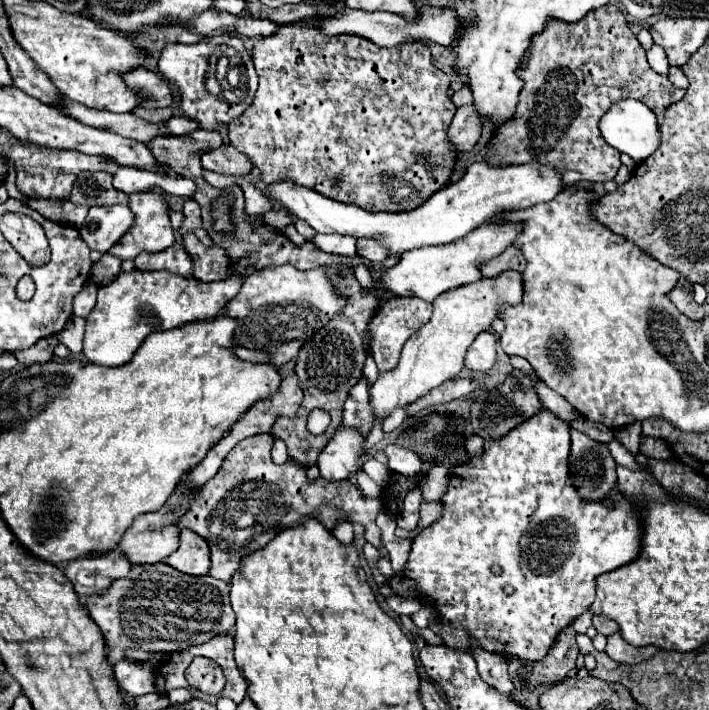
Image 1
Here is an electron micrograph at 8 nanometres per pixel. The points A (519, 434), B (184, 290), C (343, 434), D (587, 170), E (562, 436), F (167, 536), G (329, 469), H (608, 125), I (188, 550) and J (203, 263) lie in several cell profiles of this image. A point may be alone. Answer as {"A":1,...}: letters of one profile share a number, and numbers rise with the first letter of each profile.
{"A":1,"B":2,"C":3,"D":4,"E":1,"F":5,"G":3,"H":6,"I":7,"J":8}

